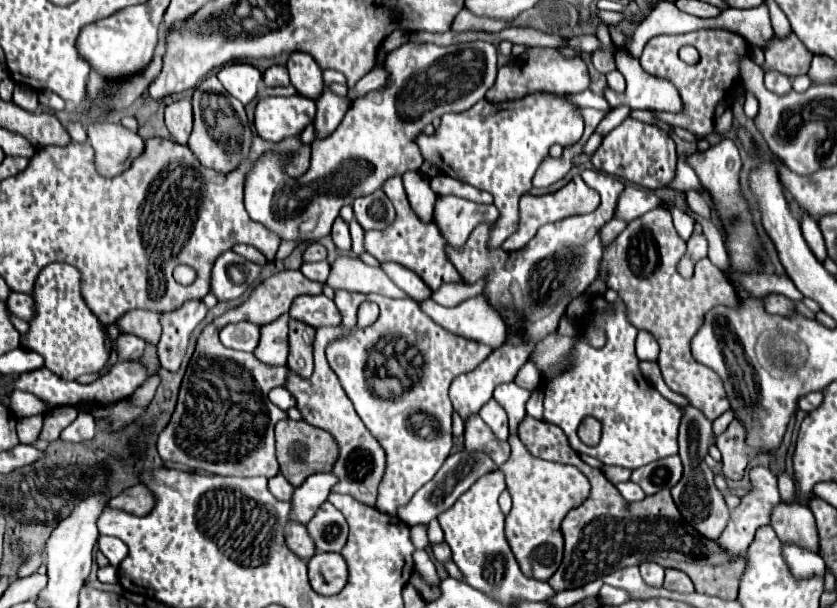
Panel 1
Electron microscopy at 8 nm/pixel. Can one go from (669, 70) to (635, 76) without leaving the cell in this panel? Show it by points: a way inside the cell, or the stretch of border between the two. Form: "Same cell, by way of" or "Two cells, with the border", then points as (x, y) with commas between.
Two cells, with the border (639, 59), (642, 68), (648, 74), (671, 82), (677, 88), (681, 99), (684, 101), (684, 111), (682, 113), (655, 112)

